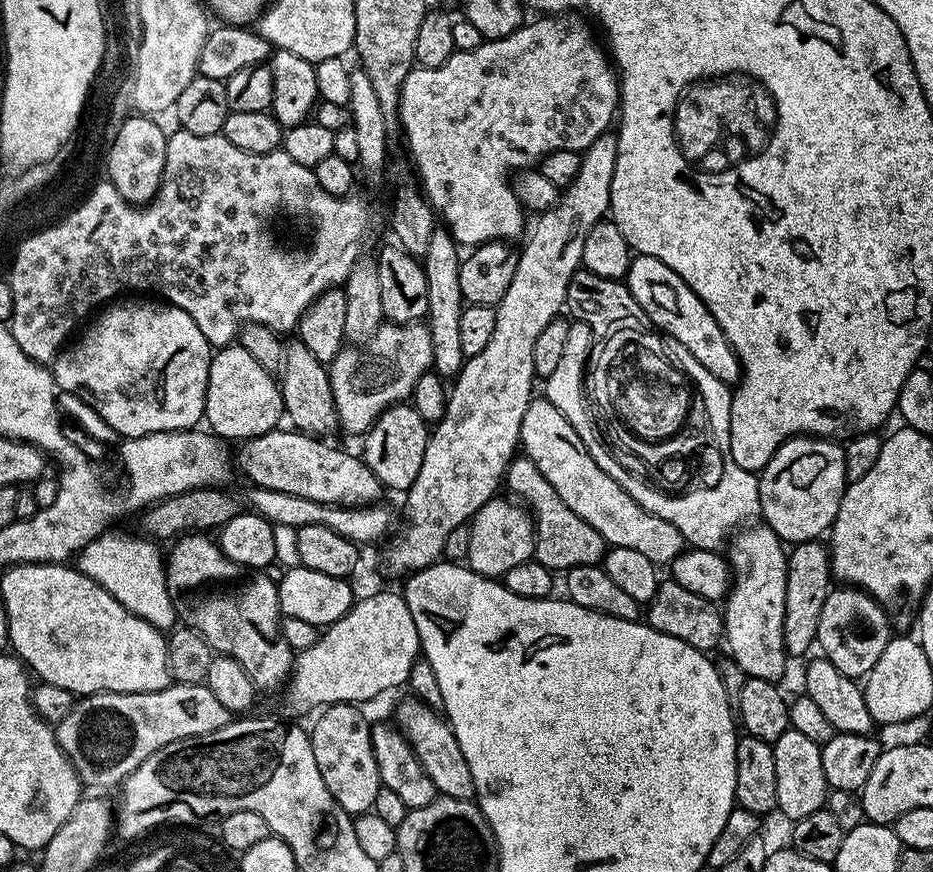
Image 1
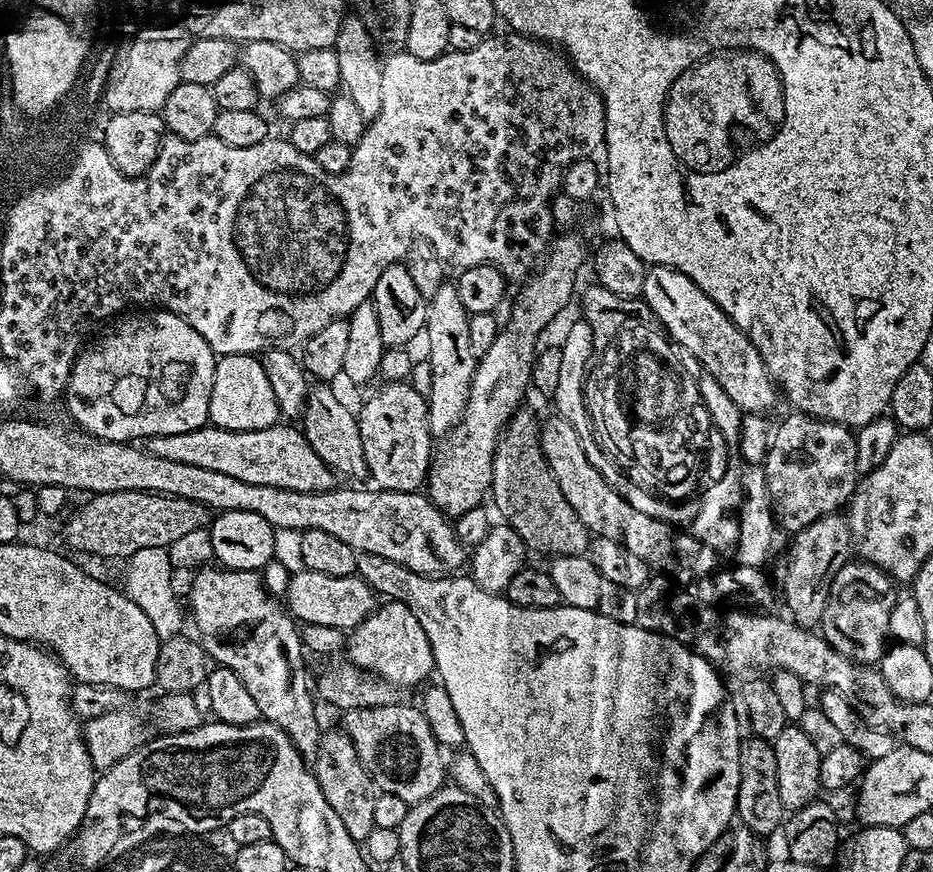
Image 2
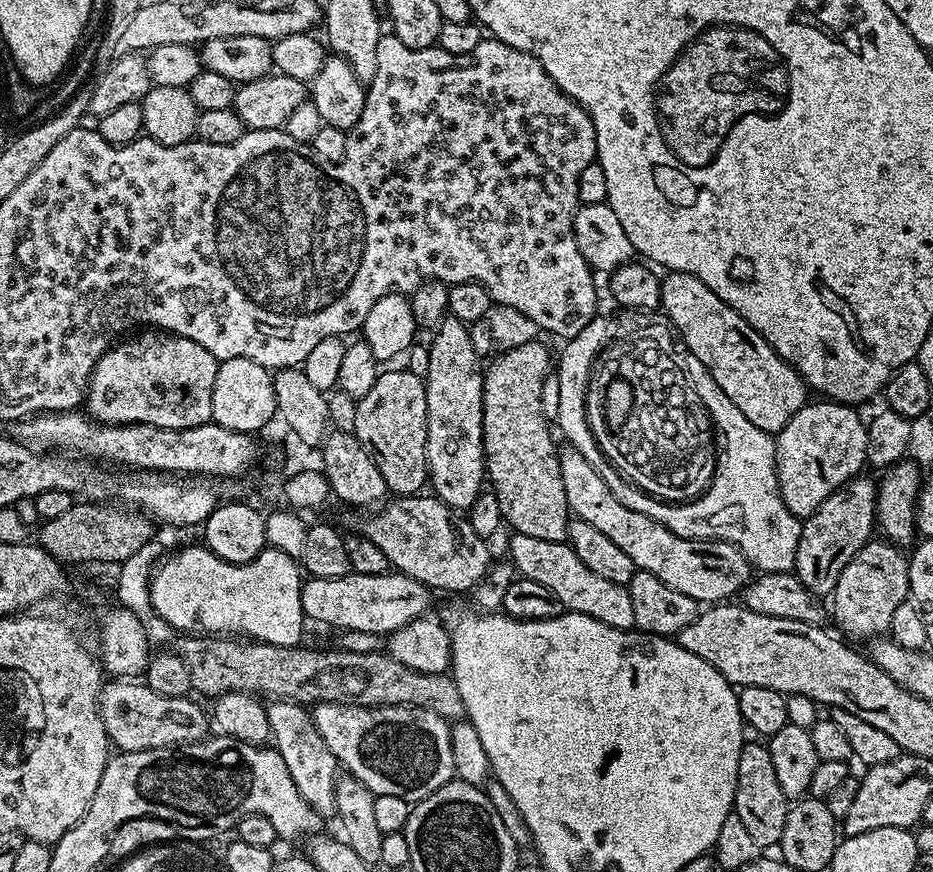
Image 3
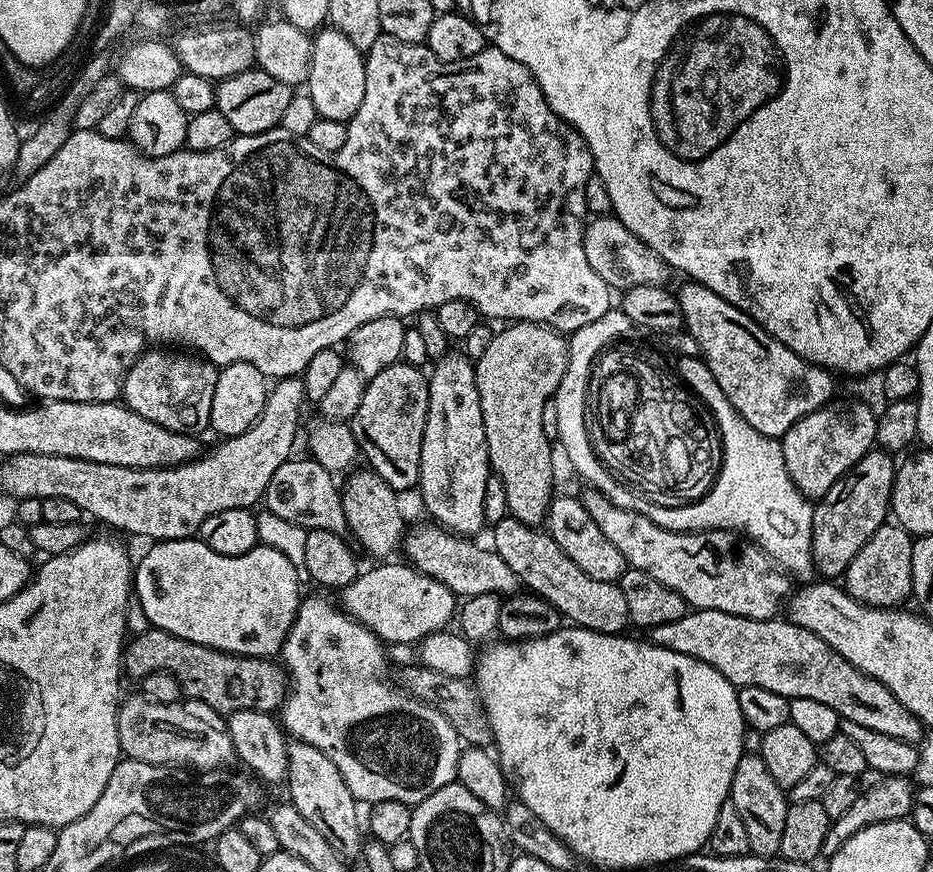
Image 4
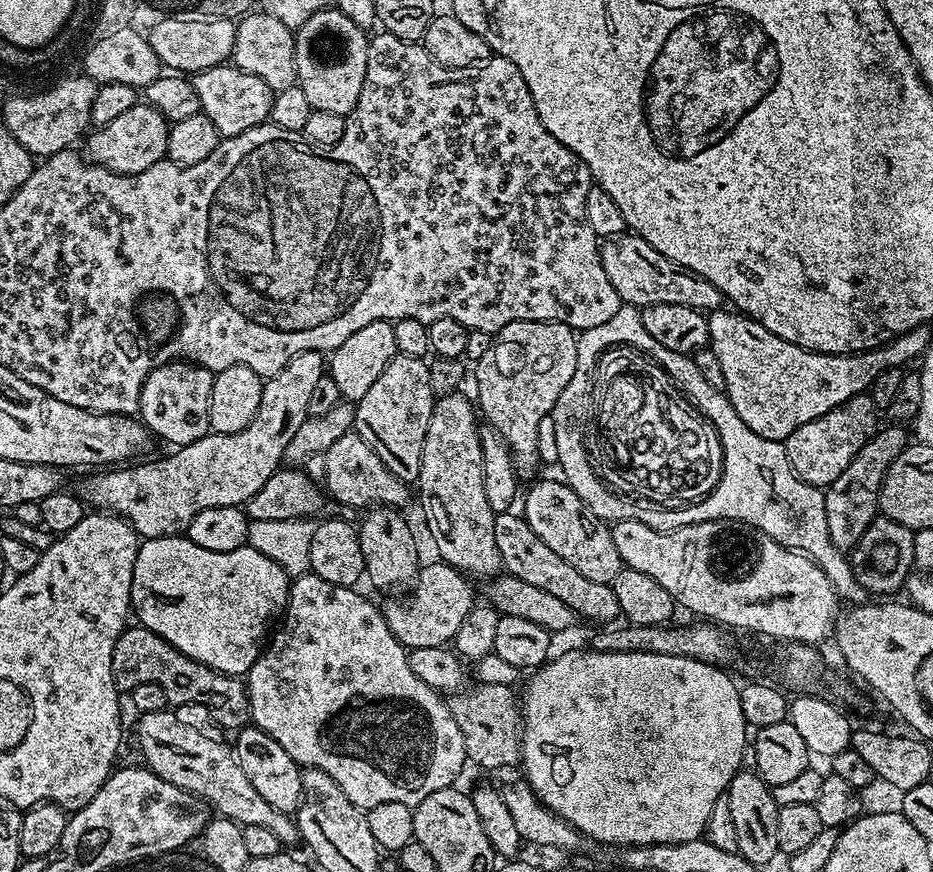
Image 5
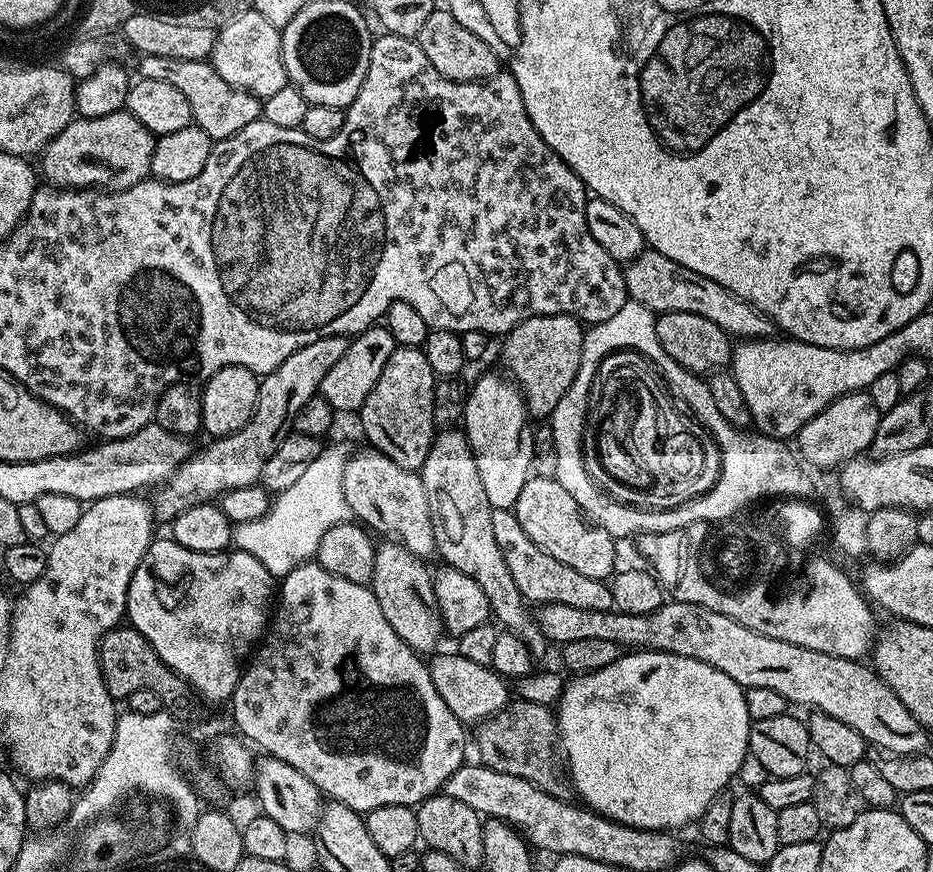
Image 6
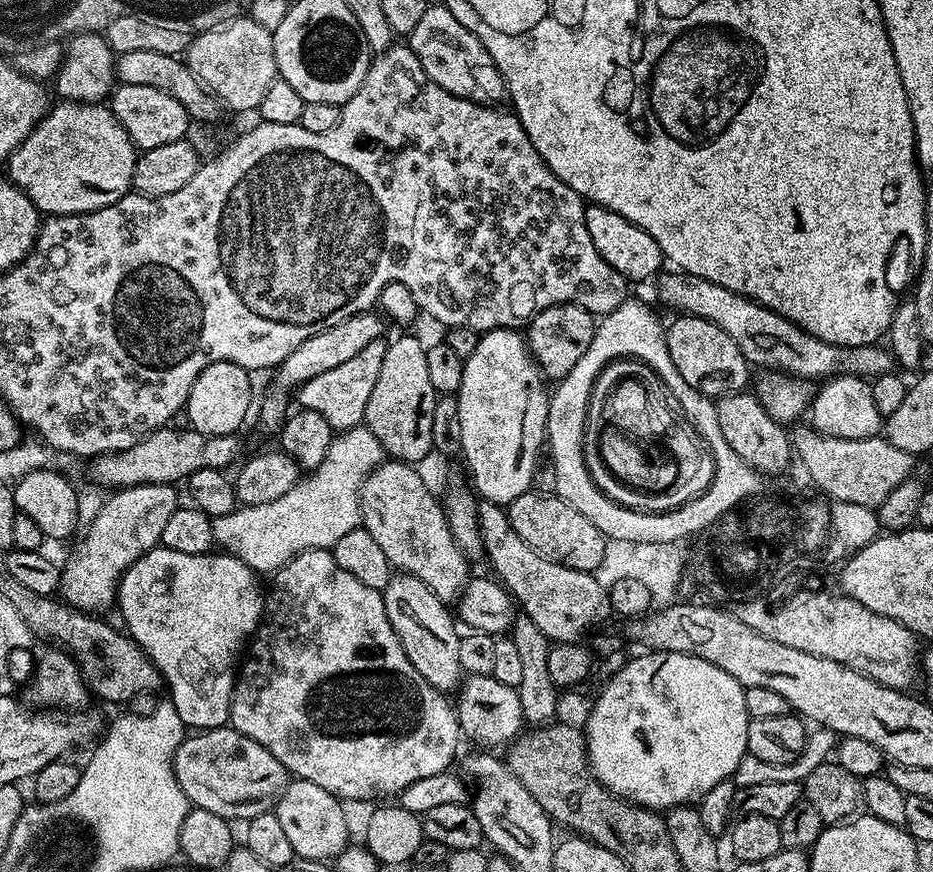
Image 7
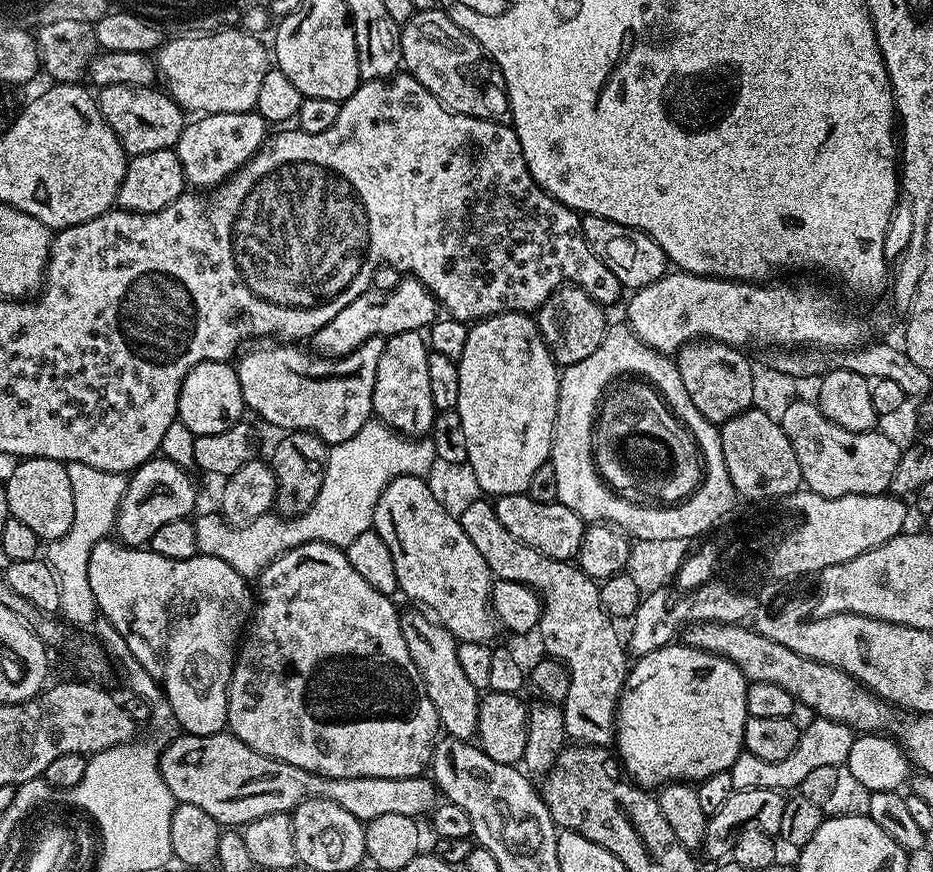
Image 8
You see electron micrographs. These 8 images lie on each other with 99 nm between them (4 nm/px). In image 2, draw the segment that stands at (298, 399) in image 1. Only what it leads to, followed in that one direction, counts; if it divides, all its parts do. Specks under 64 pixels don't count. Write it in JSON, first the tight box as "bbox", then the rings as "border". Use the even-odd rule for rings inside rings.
{"bbox":[302,382,367,477],"border":[[[324,382],[309,387],[302,417],[304,436],[310,446],[314,446],[314,454],[318,454],[318,458],[322,458],[322,462],[326,462],[326,466],[330,466],[337,477],[367,477],[366,454],[362,450],[362,434],[357,413],[353,409],[351,412],[328,388],[331,387]]]}

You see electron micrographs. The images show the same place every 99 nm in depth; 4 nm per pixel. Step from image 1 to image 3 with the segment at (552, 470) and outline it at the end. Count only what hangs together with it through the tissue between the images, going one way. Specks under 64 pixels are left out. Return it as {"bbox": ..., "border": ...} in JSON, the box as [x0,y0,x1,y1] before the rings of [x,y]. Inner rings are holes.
{"bbox":[559,446,753,602],"border":[[[571,446],[565,447],[565,452],[563,449],[559,453],[559,457],[562,486],[566,486],[566,502],[569,513],[575,519],[590,522],[590,526],[594,526],[594,530],[606,534],[606,538],[610,538],[610,542],[614,542],[614,546],[619,546],[632,559],[639,571],[654,574],[658,578],[662,578],[662,582],[666,582],[666,586],[674,586],[674,590],[682,590],[682,594],[690,594],[690,598],[701,602],[731,601],[735,597],[732,595],[735,592],[736,595],[743,593],[746,585],[753,579],[752,565],[739,552],[735,544],[725,540],[687,540],[682,538],[671,532],[666,525],[659,524],[654,518],[650,518],[646,514],[638,514],[638,510],[630,510],[626,506],[622,506],[622,502],[618,502],[618,498],[614,498],[614,494],[610,494],[610,486],[606,486],[606,482],[602,482],[602,478],[598,478],[594,466],[590,466],[590,462],[586,462],[586,458],[582,458],[582,454],[578,454]]]}

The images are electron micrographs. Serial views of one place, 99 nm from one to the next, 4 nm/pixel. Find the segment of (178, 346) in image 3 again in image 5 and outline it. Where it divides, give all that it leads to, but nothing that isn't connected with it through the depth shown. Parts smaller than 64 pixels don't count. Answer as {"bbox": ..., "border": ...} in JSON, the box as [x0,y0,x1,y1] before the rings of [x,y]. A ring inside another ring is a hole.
{"bbox":[139,362,214,446],"border":[[[191,362],[158,366],[146,378],[140,395],[139,419],[153,437],[161,436],[168,446],[183,446],[209,435],[208,415],[214,373]]]}

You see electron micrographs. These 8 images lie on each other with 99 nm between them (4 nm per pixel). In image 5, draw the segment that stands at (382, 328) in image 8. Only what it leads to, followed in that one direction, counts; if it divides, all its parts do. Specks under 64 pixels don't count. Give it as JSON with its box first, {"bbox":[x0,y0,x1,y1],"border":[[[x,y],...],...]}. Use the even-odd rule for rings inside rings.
{"bbox":[78,352,326,540],"border":[[[303,352],[294,358],[290,358],[290,362],[286,362],[286,366],[278,374],[267,377],[264,380],[264,389],[262,390],[262,402],[258,406],[258,414],[250,422],[250,426],[243,428],[241,432],[234,434],[222,434],[221,432],[212,432],[207,436],[203,436],[200,440],[195,440],[189,444],[177,447],[169,454],[165,460],[152,460],[149,464],[140,464],[137,468],[128,468],[132,466],[116,466],[111,470],[100,470],[97,476],[88,476],[81,482],[78,487],[78,495],[85,505],[91,506],[96,510],[103,510],[113,516],[123,516],[125,520],[131,524],[132,529],[136,531],[137,536],[153,540],[154,538],[162,538],[163,536],[178,536],[187,533],[190,522],[198,514],[202,514],[202,510],[210,510],[214,506],[234,506],[235,508],[247,505],[250,498],[254,498],[254,494],[258,494],[258,490],[262,490],[262,486],[266,486],[266,478],[270,478],[276,472],[280,471],[284,458],[284,451],[290,442],[290,438],[294,438],[294,433],[298,431],[298,426],[302,426],[302,422],[308,419],[308,403],[310,402],[310,393],[314,391],[314,386],[318,382],[320,376],[325,375],[326,360],[319,352]]]}

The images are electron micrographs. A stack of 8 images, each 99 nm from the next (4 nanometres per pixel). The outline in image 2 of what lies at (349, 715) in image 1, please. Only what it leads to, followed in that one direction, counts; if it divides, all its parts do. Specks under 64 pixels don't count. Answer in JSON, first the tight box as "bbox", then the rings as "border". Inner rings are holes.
{"bbox":[314,731,378,842],"border":[[[321,731],[318,750],[314,757],[314,771],[322,794],[326,794],[326,802],[330,802],[342,826],[346,826],[350,838],[358,842],[364,841],[377,828],[374,822],[374,798],[378,789],[370,778],[366,766],[362,766],[358,750],[354,750],[354,742],[348,737],[347,732]]]}

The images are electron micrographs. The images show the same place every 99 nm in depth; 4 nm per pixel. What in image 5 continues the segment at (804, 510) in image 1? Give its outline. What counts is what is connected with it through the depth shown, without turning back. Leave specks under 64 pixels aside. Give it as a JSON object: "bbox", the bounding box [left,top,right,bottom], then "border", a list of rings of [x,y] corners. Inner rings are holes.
{"bbox":[783,395,878,489],"border":[[[871,395],[851,396],[842,406],[834,406],[822,418],[814,418],[814,422],[806,422],[806,426],[798,426],[794,434],[783,441],[786,454],[790,458],[790,466],[799,474],[807,484],[816,488],[827,489],[834,483],[838,474],[854,462],[858,450],[866,446],[868,439],[878,431],[876,424],[878,409],[872,401]]]}

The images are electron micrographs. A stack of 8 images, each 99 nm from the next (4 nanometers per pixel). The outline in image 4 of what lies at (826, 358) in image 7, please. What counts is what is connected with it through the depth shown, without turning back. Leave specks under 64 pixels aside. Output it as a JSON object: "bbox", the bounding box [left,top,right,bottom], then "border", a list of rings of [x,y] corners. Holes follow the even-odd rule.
{"bbox":[584,215,670,290],"border":[[[615,215],[592,216],[584,225],[584,245],[586,246],[586,259],[590,261],[590,266],[594,266],[594,274],[608,283],[608,287],[613,290],[627,290],[634,286],[659,286],[667,285],[670,269],[668,263],[642,238],[630,234],[626,226],[617,220]]]}

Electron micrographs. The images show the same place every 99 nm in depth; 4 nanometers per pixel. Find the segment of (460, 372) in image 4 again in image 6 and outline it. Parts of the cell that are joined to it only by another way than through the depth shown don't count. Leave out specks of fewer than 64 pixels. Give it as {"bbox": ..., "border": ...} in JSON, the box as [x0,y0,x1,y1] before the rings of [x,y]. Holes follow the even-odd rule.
{"bbox":[419,426,546,658],"border":[[[452,426],[437,431],[430,454],[426,454],[426,462],[420,467],[419,474],[422,486],[426,486],[426,502],[430,502],[439,559],[444,559],[447,567],[462,570],[466,578],[474,578],[474,582],[478,582],[478,586],[482,586],[486,593],[488,610],[495,623],[522,638],[533,657],[540,658],[546,647],[544,635],[514,578],[510,578],[510,570],[506,570],[506,558],[502,558],[502,550],[498,550],[494,525],[490,522],[492,507],[486,498],[482,478],[478,478],[478,462],[474,462],[470,442],[463,431]]]}

